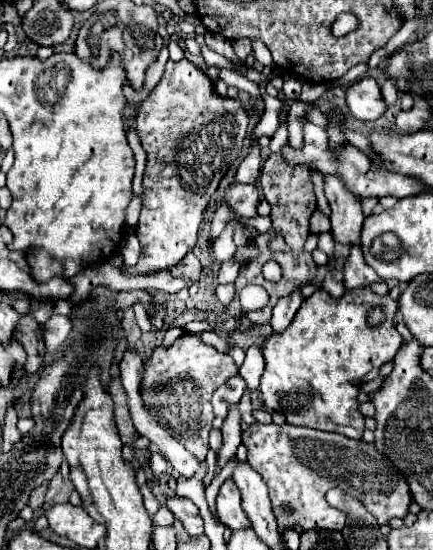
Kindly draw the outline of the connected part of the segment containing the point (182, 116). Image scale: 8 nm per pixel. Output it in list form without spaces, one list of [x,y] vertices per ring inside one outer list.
[[[182,58],[180,62],[166,64],[162,80],[140,106],[136,122],[142,148],[148,154],[148,164],[144,172],[142,212],[136,226],[142,252],[136,266],[123,265],[120,271],[123,274],[152,274],[178,264],[186,256],[186,252],[194,248],[198,226],[202,222],[202,212],[208,206],[212,194],[216,192],[222,176],[242,152],[248,128],[248,108],[240,100],[220,96],[214,90],[214,82],[196,64]]]

